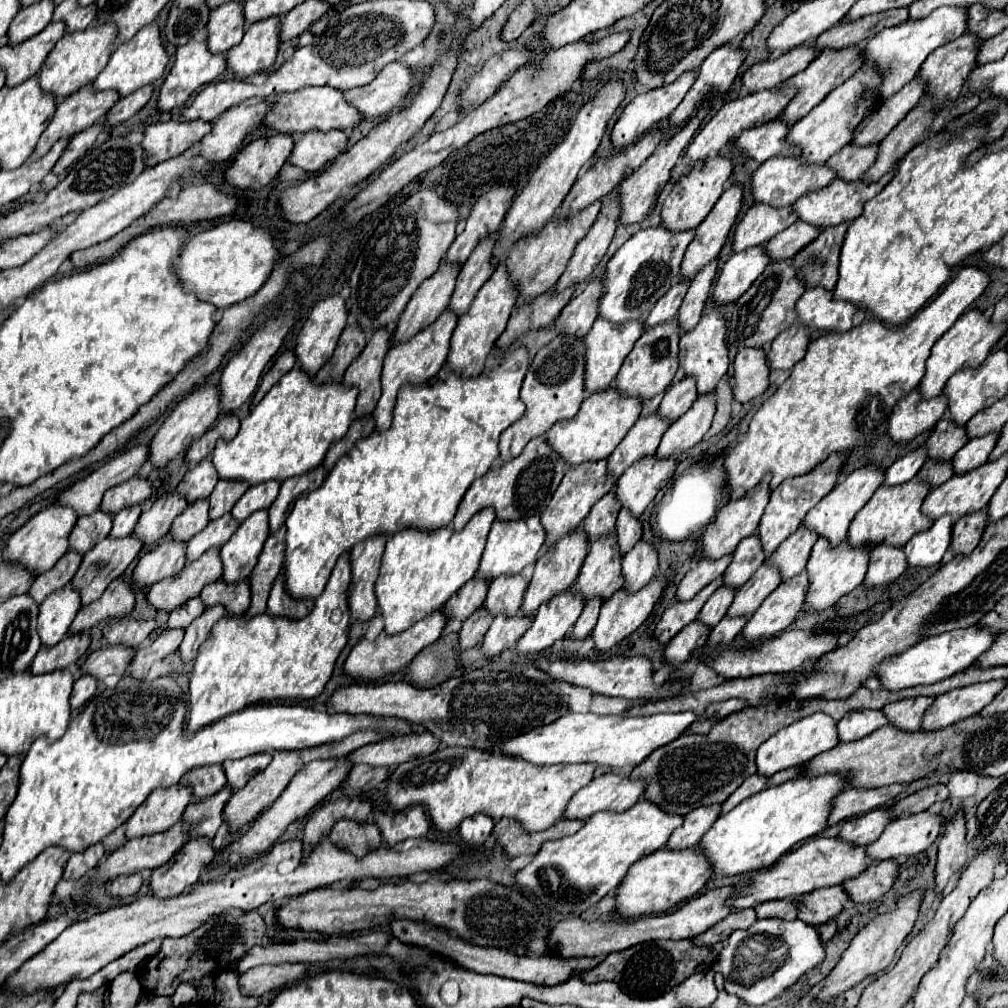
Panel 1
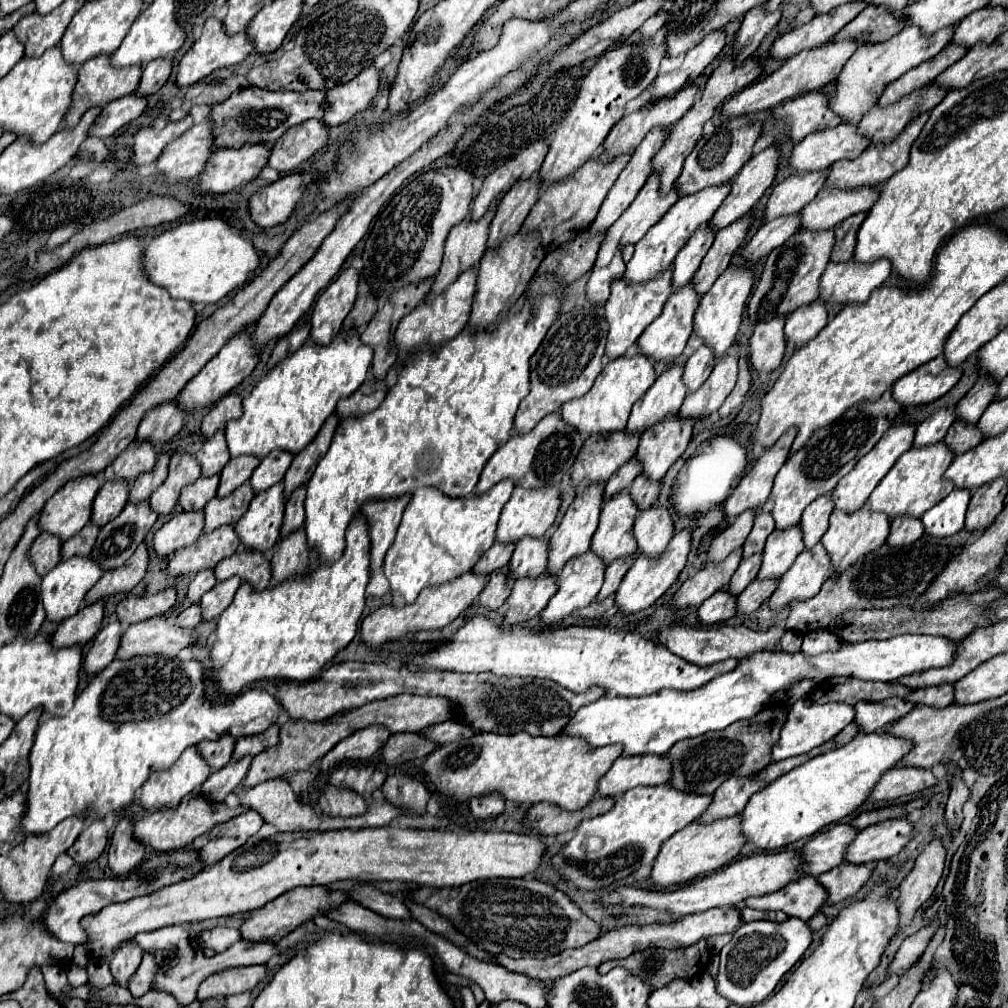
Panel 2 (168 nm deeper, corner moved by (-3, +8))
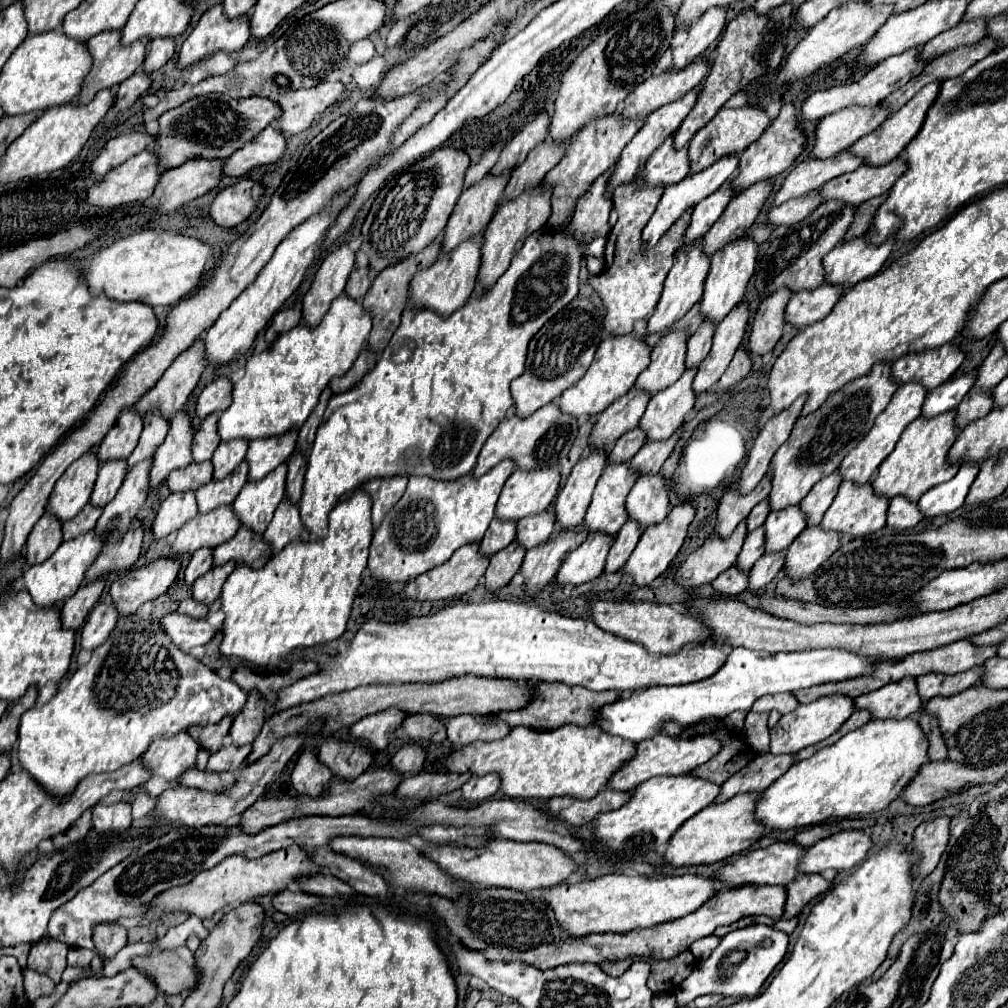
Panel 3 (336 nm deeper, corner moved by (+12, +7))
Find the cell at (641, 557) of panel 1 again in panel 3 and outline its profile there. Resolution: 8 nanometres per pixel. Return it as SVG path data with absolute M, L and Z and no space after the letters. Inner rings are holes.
M644 473L638 477L626 499L628 515L642 527L660 523L668 515L670 499L666 481L660 473Z

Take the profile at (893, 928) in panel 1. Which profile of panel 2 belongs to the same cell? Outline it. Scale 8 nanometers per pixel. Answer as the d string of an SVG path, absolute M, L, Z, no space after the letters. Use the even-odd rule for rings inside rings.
M933 840L929 846L925 846L925 850L919 854L919 858L915 860L915 866L913 870L905 876L905 880L899 884L899 894L895 898L895 904L897 904L897 910L899 910L899 928L897 932L905 926L905 924L911 924L917 908L921 908L921 904L925 904L929 900L929 896L933 894L941 874L943 874L943 866L945 866L945 848L941 846L941 840Z

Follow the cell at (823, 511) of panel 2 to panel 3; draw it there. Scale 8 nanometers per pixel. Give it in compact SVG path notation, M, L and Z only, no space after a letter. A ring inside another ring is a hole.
M834 471L834 473L830 473L828 477L820 479L820 481L812 487L812 491L802 499L800 507L802 507L802 511L804 511L806 517L808 517L808 527L818 525L818 523L822 521L822 515L824 515L826 509L832 505L834 497L836 497L836 493L838 493L840 483L842 483L842 477L840 477L838 471Z

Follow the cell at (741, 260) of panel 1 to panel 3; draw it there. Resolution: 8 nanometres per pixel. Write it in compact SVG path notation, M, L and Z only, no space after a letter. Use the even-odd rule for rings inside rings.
M818 187L818 189L810 191L808 195L802 195L802 197L790 199L778 207L772 207L768 213L770 223L780 225L780 227L790 227L790 225L806 219L820 203L822 203L822 197L820 197L820 187Z

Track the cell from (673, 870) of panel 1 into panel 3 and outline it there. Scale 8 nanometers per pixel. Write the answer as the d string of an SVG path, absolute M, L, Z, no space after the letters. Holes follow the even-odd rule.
M762 793L734 795L724 803L712 803L708 809L702 809L700 813L696 813L696 817L688 819L676 831L664 853L664 859L672 867L686 867L686 865L708 865L744 853L766 833L766 827L756 819L756 803L760 795Z

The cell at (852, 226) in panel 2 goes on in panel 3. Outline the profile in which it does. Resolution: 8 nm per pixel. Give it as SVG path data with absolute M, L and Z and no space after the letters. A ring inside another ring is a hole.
M884 193L882 197L872 197L870 201L864 201L862 205L856 207L856 217L854 217L852 225L850 225L850 231L846 233L846 239L854 239L854 237L858 237L858 235L862 235L862 233L866 233L870 229L872 219L876 215L876 209L884 203L886 197L888 197L888 193Z

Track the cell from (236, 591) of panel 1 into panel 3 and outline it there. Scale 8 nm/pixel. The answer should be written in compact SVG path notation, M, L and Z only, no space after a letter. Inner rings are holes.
M242 525L230 541L214 549L214 565L224 565L226 561L234 559L238 565L250 565L256 569L262 567L270 555L272 547L264 541L264 537Z

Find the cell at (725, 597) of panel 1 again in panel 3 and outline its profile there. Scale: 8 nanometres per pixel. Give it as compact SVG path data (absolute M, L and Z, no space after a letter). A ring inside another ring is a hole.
M758 527L758 529L748 533L748 537L744 541L744 547L742 547L742 553L740 553L738 561L736 561L736 565L740 569L750 569L756 563L756 559L762 557L762 553L764 553L764 539L766 539L764 537L764 527Z

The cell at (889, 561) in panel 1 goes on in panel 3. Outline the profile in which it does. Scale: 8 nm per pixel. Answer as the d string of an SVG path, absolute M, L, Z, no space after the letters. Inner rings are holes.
M896 495L890 503L890 509L888 509L888 529L892 531L908 531L912 529L918 521L922 519L922 513L918 509L918 503L916 501L910 501L906 497L900 497Z

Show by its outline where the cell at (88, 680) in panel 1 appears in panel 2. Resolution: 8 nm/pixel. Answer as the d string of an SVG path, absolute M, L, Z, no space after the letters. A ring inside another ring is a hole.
M113 620L105 628L99 630L99 634L93 640L93 646L89 648L85 656L85 674L95 676L97 672L105 670L113 660L117 652L119 636L123 634L123 624Z

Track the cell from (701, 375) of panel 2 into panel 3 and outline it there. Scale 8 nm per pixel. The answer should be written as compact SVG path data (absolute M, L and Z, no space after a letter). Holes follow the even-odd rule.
M704 321L698 331L688 339L688 353L686 353L686 367L692 365L700 365L704 361L704 357L710 351L712 345L712 337L714 337L714 329L716 325L712 321Z

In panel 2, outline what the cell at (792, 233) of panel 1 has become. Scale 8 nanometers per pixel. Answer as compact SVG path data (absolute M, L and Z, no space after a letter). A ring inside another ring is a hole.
M823 188L813 202L809 202L801 212L801 228L809 232L829 230L841 224L847 216L855 212L865 212L875 202L879 188L867 188L867 192L827 192Z

